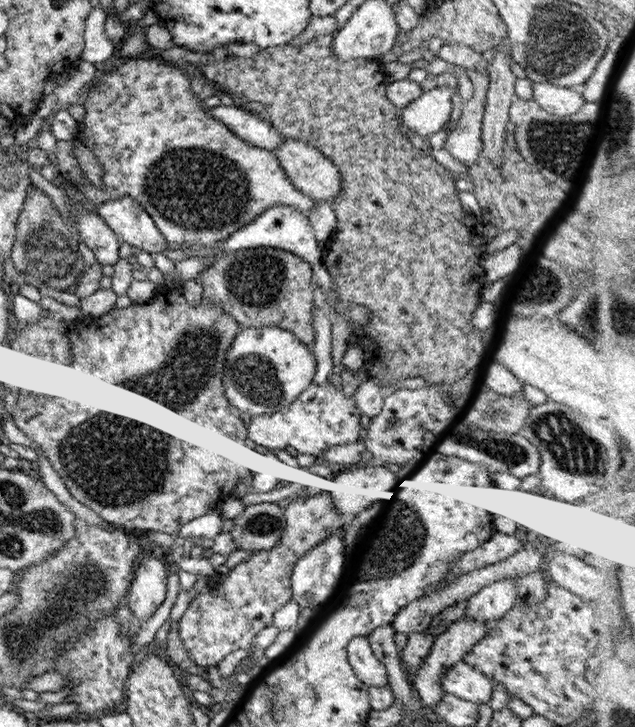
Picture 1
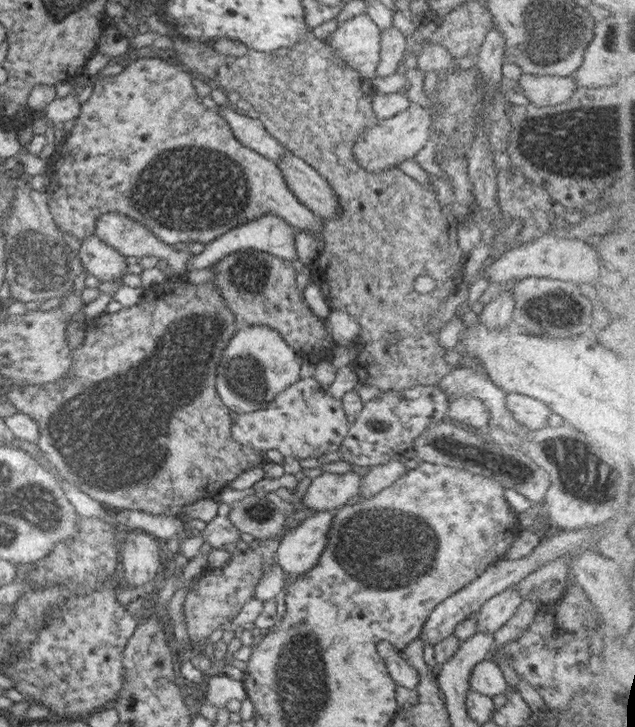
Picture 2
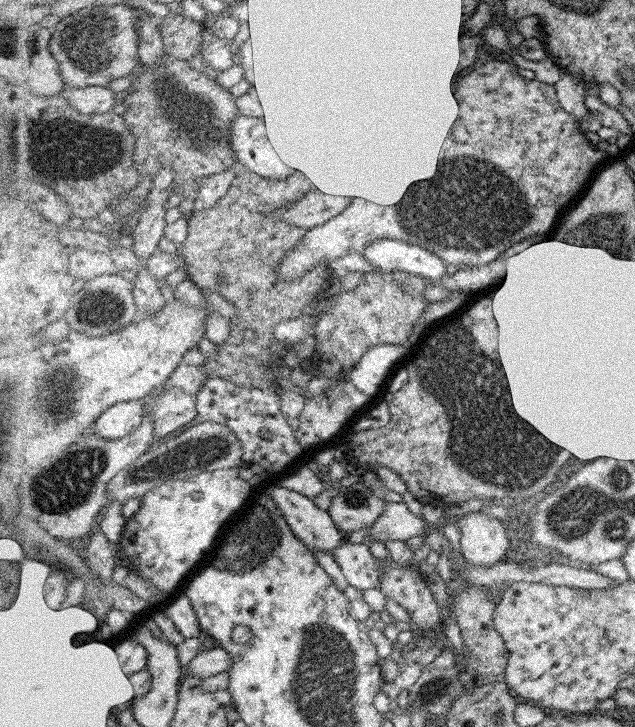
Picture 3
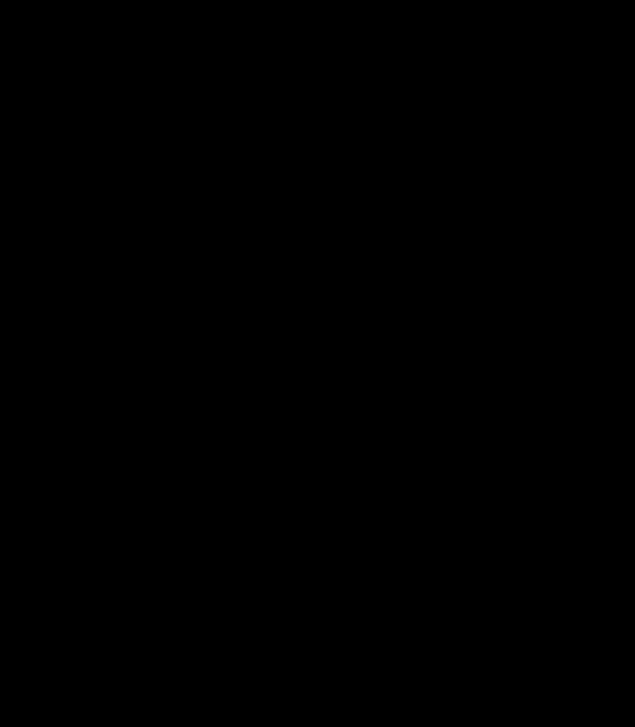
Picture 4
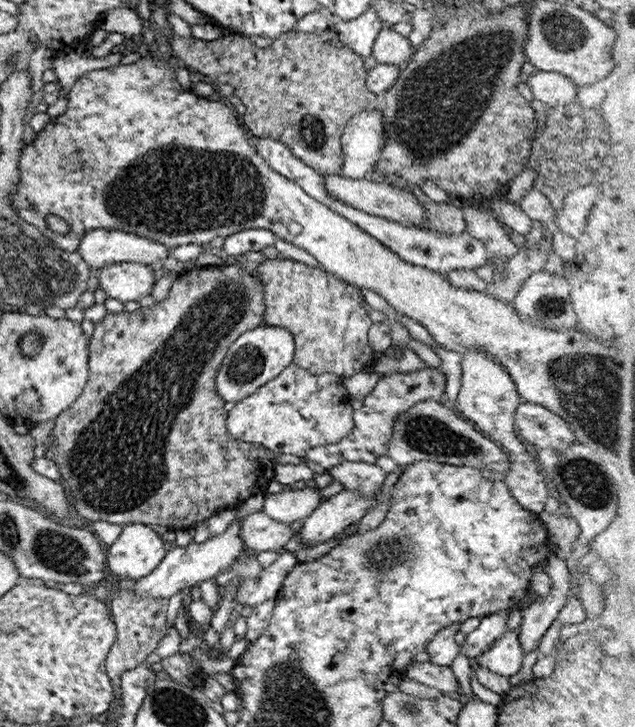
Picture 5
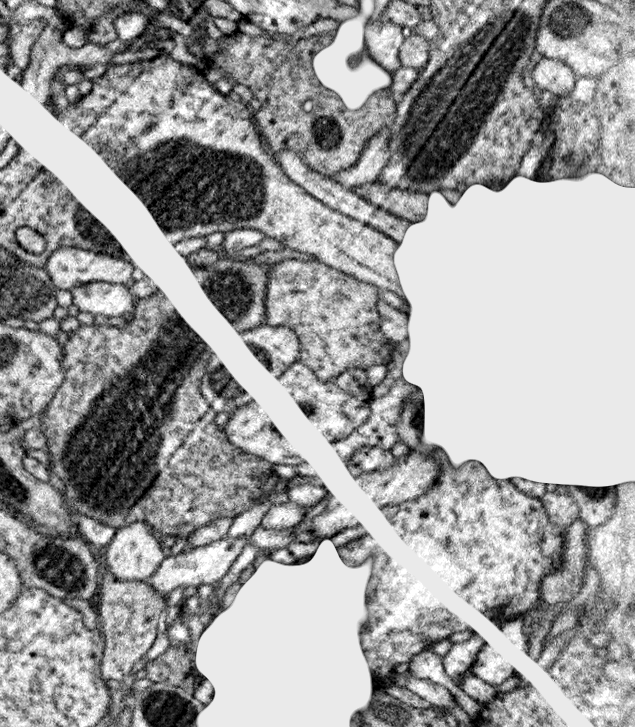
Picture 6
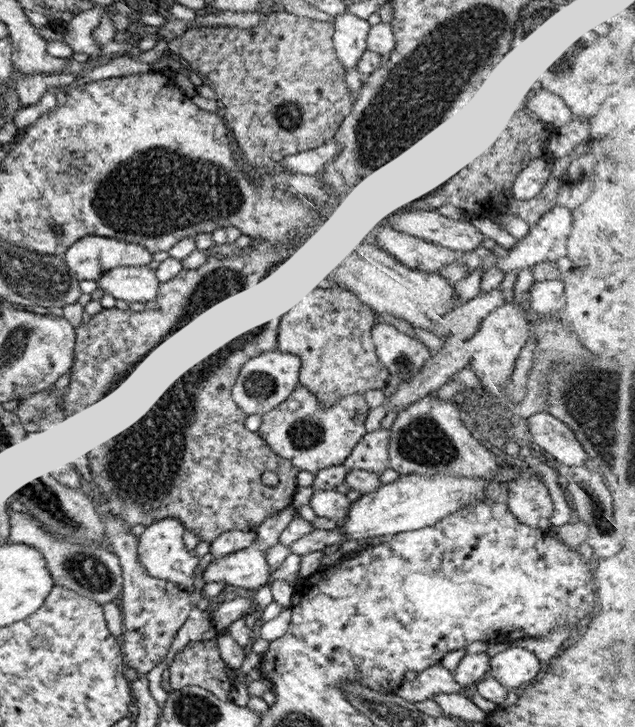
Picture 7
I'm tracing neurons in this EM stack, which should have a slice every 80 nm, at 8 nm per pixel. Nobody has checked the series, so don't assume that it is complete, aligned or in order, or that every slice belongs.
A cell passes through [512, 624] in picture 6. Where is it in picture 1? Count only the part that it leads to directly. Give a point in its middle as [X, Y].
[463, 681]

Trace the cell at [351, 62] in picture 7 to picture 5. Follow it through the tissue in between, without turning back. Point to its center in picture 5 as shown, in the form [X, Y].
[359, 35]

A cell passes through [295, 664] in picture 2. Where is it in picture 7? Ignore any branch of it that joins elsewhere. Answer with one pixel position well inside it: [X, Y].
[477, 575]

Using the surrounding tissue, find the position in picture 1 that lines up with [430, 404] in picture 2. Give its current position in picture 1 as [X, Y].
[448, 397]

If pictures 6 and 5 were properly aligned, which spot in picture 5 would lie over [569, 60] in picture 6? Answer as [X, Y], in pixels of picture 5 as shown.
[567, 75]

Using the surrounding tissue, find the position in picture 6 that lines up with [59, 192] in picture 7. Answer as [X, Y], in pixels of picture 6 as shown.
[38, 205]

